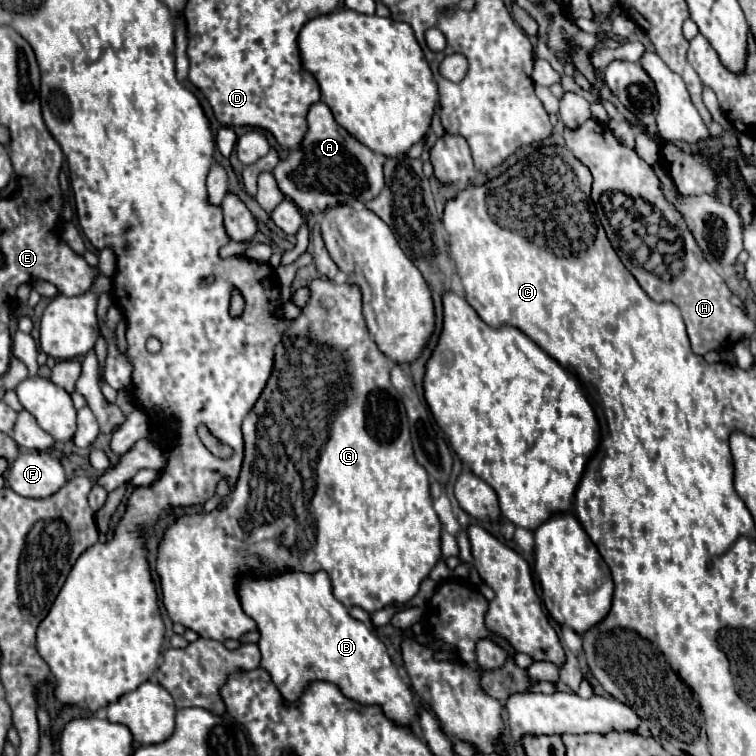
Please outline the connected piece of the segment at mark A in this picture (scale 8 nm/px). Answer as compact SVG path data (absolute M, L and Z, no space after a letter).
M322 101L314 103L308 111L308 131L304 133L302 143L292 149L272 173L282 193L308 215L322 213L328 203L338 205L338 195L368 203L378 197L384 185L382 163L378 161L376 153L346 133L346 129L334 121L328 105Z

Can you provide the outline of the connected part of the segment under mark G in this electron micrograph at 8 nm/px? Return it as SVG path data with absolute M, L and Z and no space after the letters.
M314 279L310 283L310 299L306 307L302 309L302 315L294 319L292 327L284 333L282 341L276 345L276 357L274 357L274 371L270 375L270 381L266 389L262 391L260 399L256 401L254 409L248 413L248 417L242 423L244 433L244 463L240 471L240 479L234 487L234 493L230 495L230 501L226 509L214 509L212 513L196 513L196 515L184 515L176 519L174 525L170 525L164 533L164 541L160 543L156 571L160 575L162 585L162 603L174 623L182 623L184 627L196 631L204 639L214 641L228 641L228 639L240 639L248 631L256 631L256 623L242 611L240 597L236 593L236 587L240 583L240 577L246 573L252 573L256 577L276 577L288 571L300 571L300 573L316 573L326 571L332 581L332 593L334 597L346 605L346 607L362 607L368 613L376 613L388 605L400 603L406 605L410 599L418 593L418 587L422 579L428 577L432 567L440 559L440 519L432 509L430 499L430 483L428 473L422 469L422 465L416 463L414 451L410 445L410 431L408 431L408 417L402 405L402 399L398 391L390 383L390 369L394 363L386 359L376 343L370 339L364 315L362 315L362 291L358 285L338 285L330 279Z

